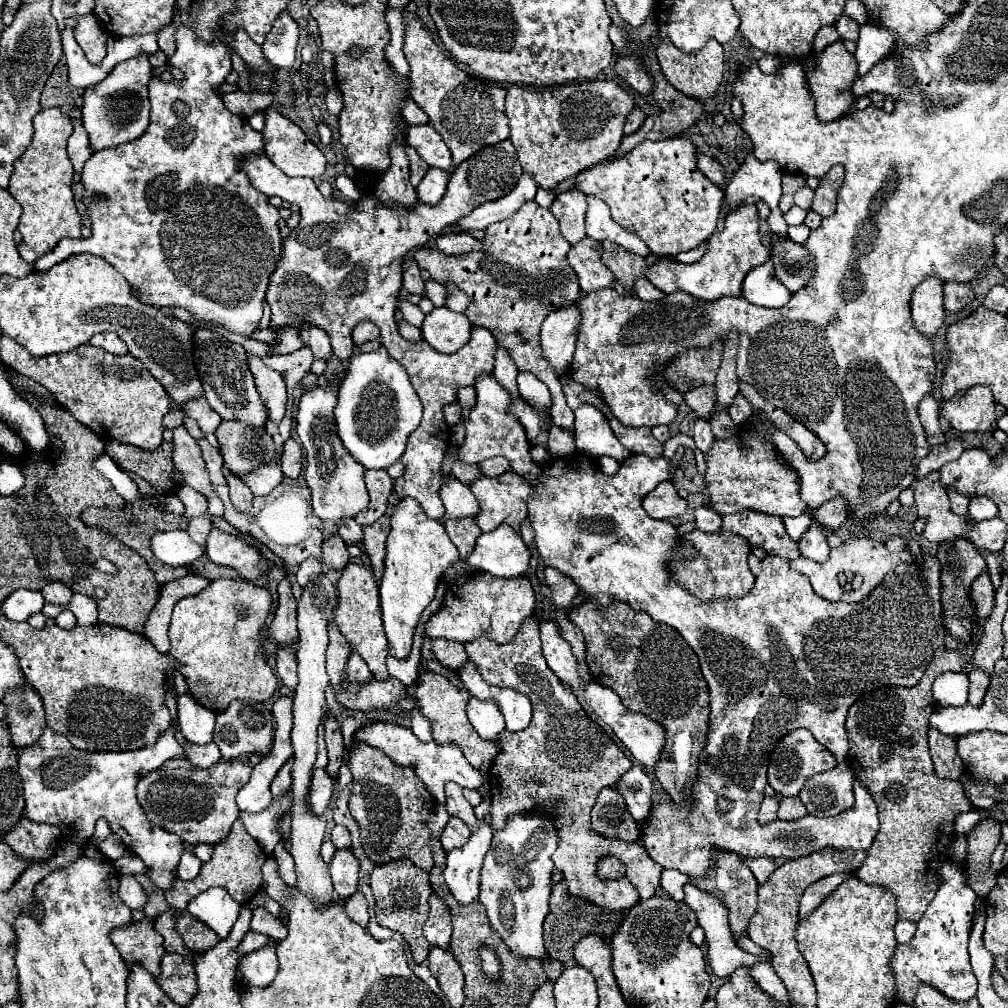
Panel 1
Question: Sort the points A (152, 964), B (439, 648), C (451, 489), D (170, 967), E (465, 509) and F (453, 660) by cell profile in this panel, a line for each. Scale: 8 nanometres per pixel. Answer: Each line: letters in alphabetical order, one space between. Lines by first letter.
A
B F
C E
D

